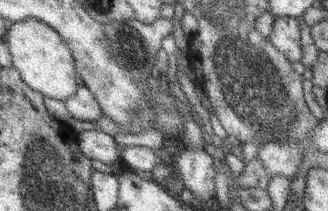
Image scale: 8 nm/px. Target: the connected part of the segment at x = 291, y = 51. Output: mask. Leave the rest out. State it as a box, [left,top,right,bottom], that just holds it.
[267,17,301,62]

